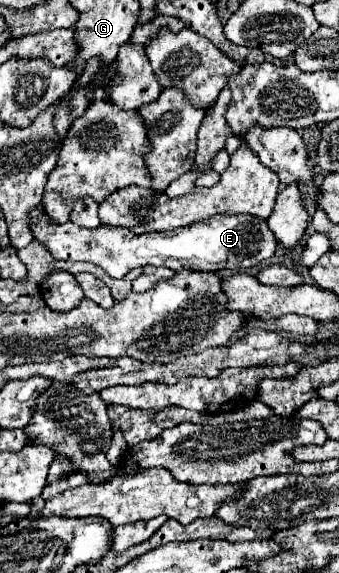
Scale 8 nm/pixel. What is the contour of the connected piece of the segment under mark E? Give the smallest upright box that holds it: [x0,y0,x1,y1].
[31,209,277,279]

